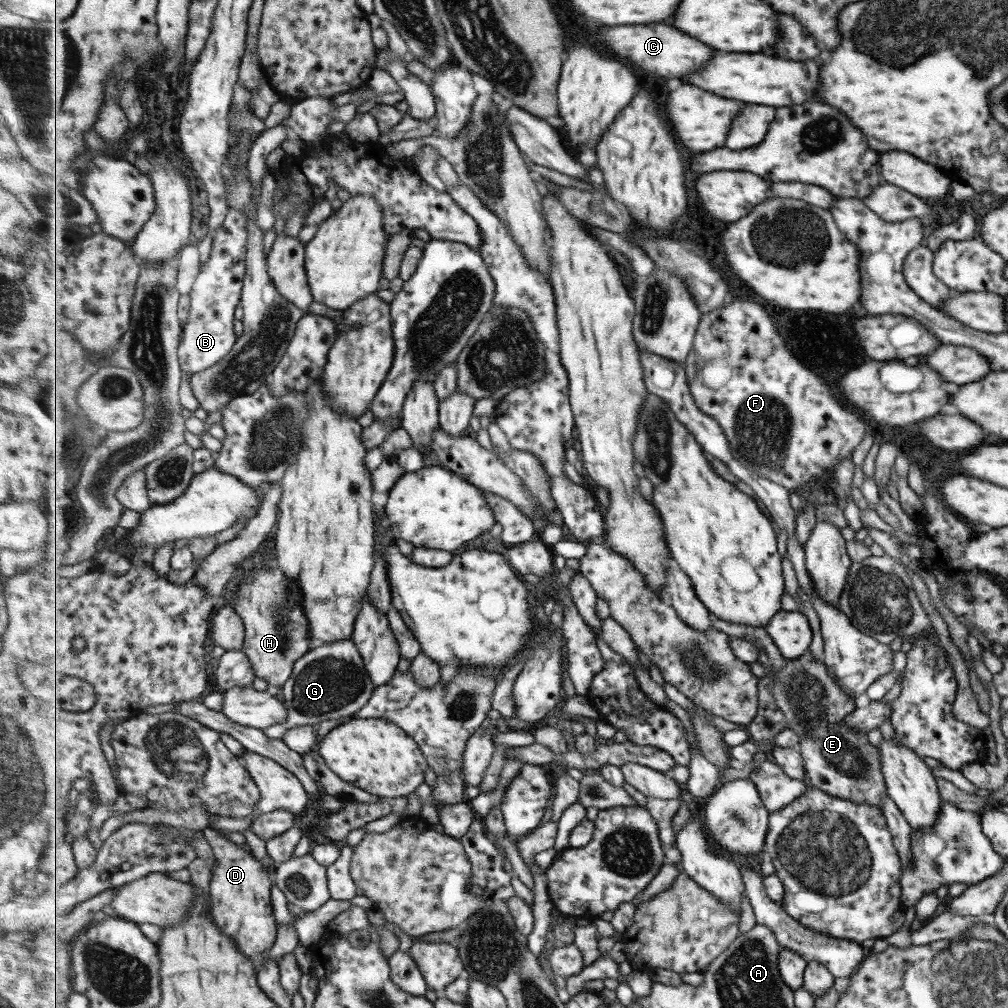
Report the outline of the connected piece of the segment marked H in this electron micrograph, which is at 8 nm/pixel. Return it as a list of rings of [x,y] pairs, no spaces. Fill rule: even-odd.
[[[259,557],[254,578],[242,586],[240,596],[233,604],[237,614],[244,619],[246,639],[243,650],[250,658],[256,676],[279,688],[292,676],[296,662],[309,652],[309,625],[295,626],[295,622],[289,620],[289,612],[301,604],[302,594],[280,566],[265,568]]]

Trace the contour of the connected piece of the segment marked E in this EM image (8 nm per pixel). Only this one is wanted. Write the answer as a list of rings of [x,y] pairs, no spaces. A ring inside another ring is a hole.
[[[809,651],[804,656],[790,659],[787,666],[776,676],[772,676],[767,667],[759,661],[751,665],[752,671],[759,678],[774,678],[773,696],[789,722],[789,729],[801,736],[799,751],[805,761],[806,781],[811,788],[881,809],[881,798],[886,794],[883,776],[879,770],[879,754],[877,749],[869,745],[867,734],[853,731],[845,725],[845,717],[856,709],[855,698],[847,696],[832,681],[824,663],[813,661]]]

